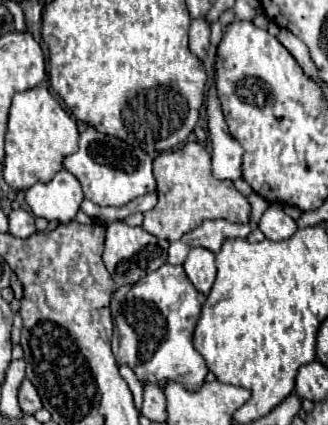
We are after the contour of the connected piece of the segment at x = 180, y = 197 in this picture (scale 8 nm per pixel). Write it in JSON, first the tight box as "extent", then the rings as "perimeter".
{"extent":[142,142,250,242],"perimeter":[[[188,142],[182,148],[162,152],[154,160],[154,176],[158,184],[158,204],[154,210],[144,214],[142,228],[168,242],[180,240],[186,232],[192,232],[202,220],[224,218],[236,224],[250,222],[250,204],[234,188],[232,182],[222,182],[212,176],[210,154],[198,142]]]}

